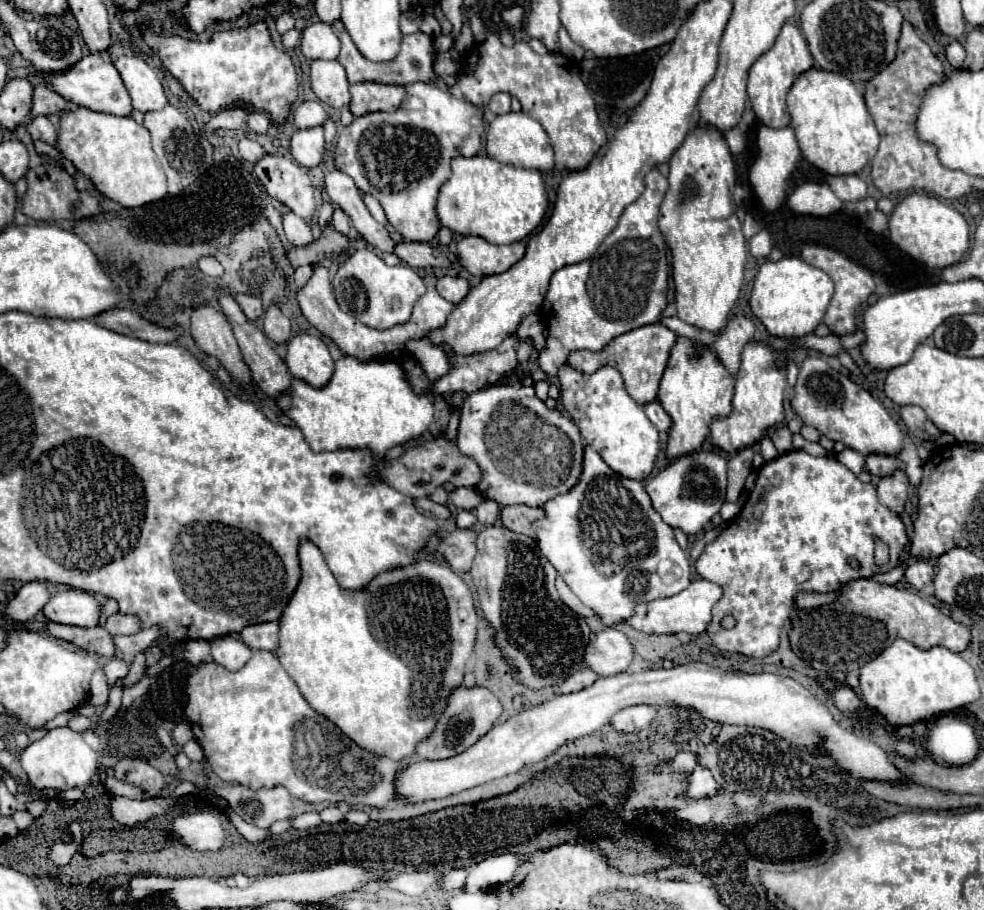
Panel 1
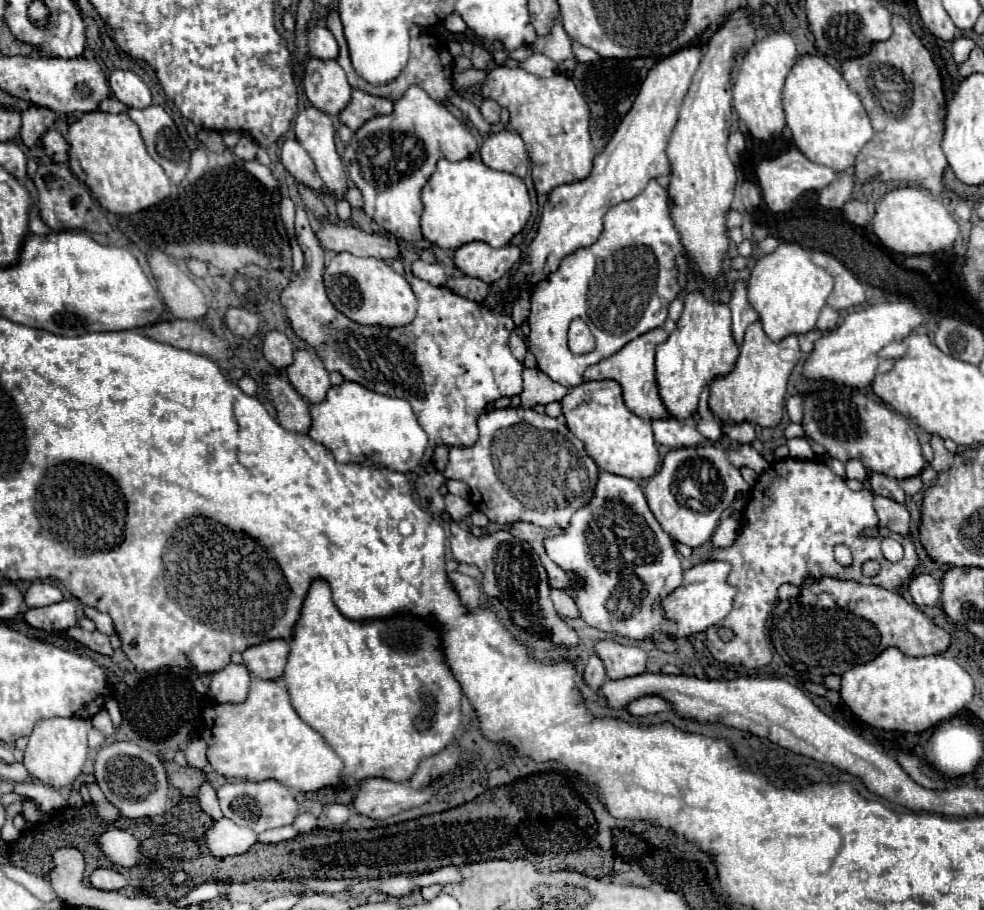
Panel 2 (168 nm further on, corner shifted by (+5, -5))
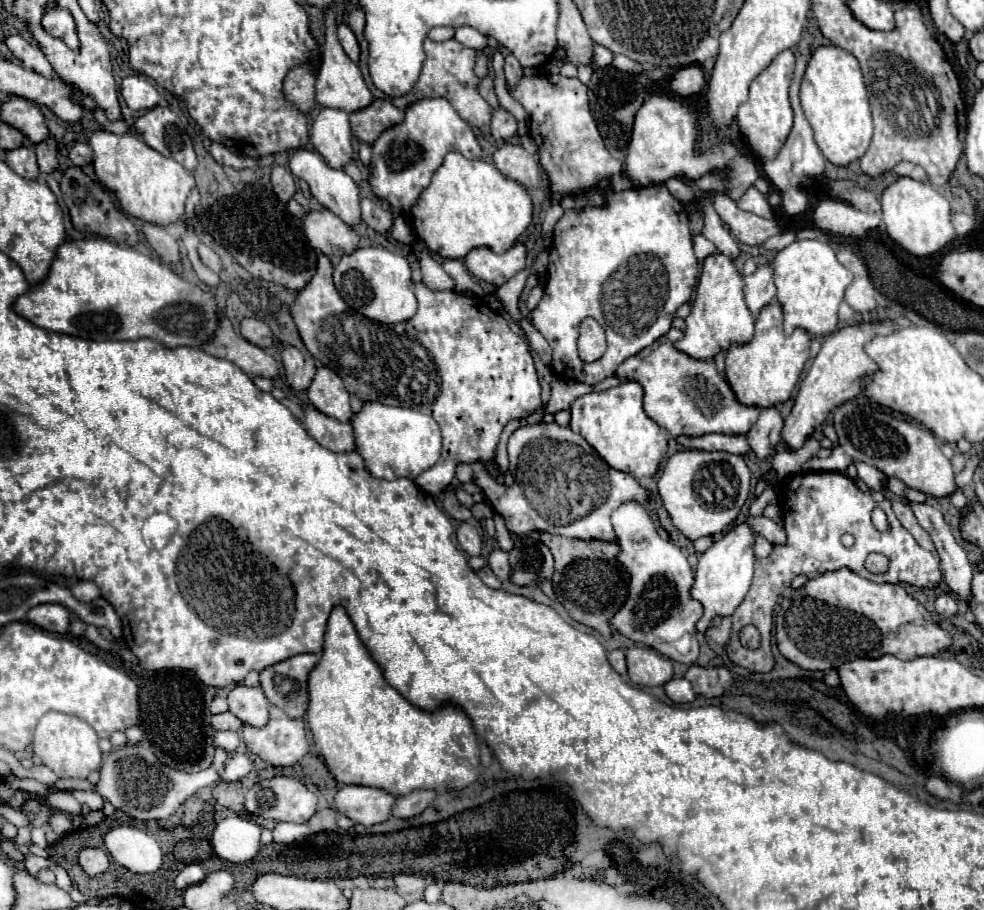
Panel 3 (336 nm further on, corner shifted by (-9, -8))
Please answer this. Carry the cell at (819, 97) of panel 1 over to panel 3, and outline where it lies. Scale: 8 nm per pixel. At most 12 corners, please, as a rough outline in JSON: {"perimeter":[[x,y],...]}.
{"perimeter":[[818,46],[800,102],[828,162],[848,166],[872,142],[856,58]]}

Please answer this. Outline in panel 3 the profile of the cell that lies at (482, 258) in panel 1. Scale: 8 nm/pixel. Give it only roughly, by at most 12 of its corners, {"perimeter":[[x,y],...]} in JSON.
{"perimeter":[[524,244],[496,254],[474,248],[466,268],[494,286],[526,268]]}

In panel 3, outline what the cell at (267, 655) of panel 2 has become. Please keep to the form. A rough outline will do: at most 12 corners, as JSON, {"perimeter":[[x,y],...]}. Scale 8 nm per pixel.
{"perimeter":[[318,654],[260,670],[260,686],[288,716],[308,708],[308,672]]}

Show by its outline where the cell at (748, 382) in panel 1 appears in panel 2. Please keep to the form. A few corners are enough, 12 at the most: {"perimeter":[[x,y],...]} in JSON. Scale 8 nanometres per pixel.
{"perimeter":[[762,323],[744,335],[734,369],[710,383],[726,423],[776,427],[796,335],[774,343]]}

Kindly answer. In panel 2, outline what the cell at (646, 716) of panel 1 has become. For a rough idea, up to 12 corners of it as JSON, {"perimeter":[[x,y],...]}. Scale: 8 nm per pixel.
{"perimeter":[[644,695],[628,705],[632,715],[660,713],[670,703],[660,695]]}

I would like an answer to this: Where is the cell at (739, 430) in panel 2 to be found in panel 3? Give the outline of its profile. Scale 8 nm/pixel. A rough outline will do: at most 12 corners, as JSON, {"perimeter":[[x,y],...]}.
{"perimeter":[[670,328],[616,368],[644,388],[646,414],[672,436],[744,436],[742,406],[714,362],[674,348]]}

